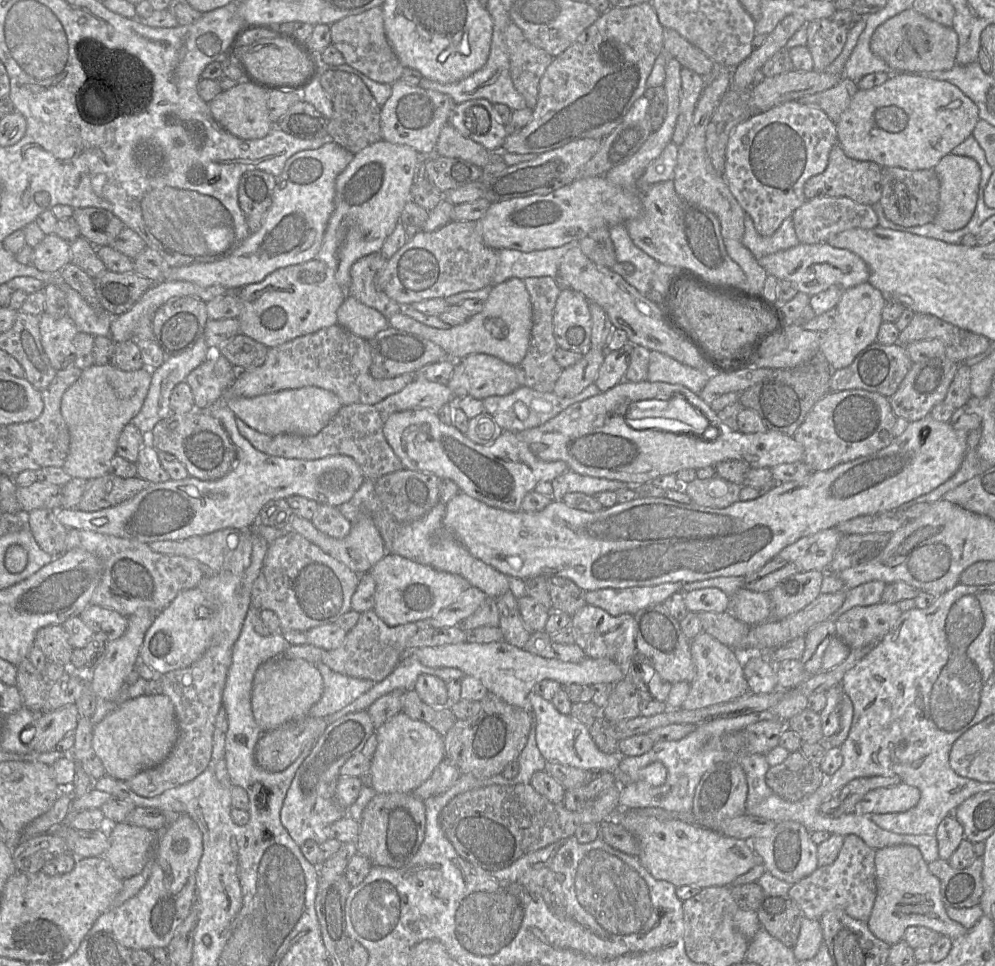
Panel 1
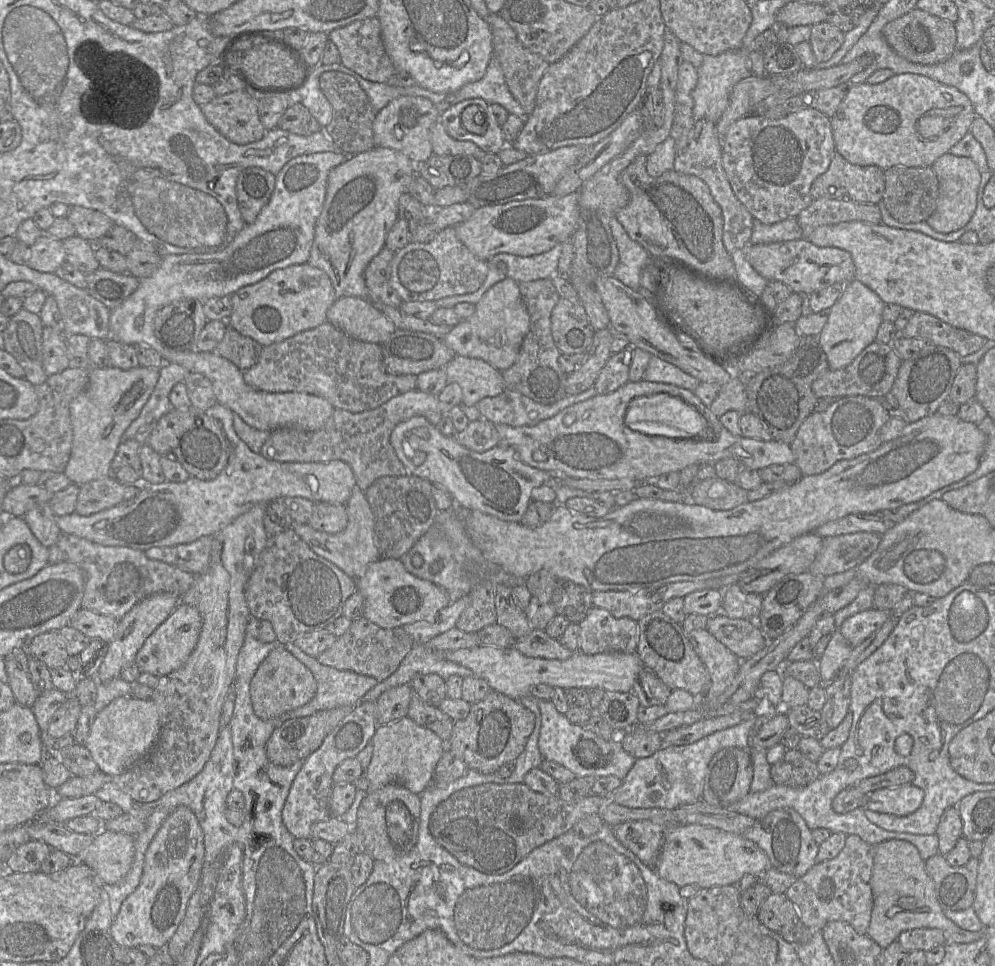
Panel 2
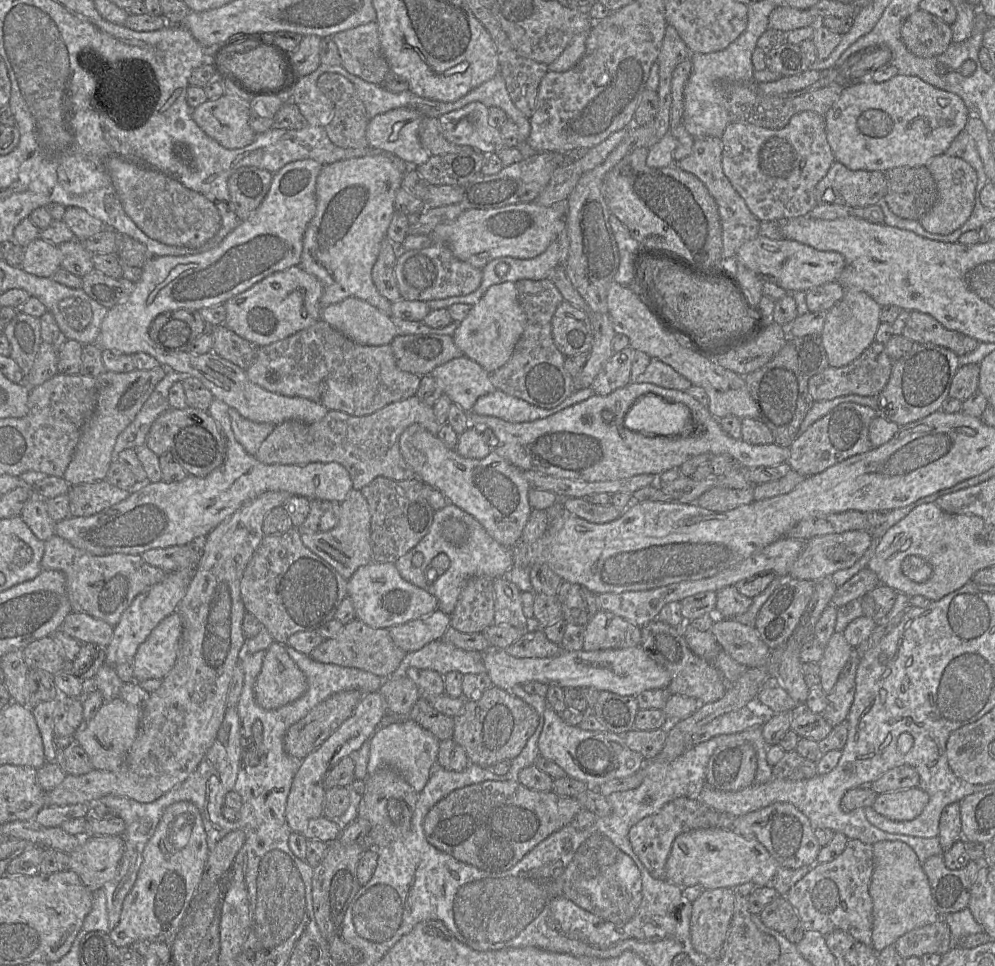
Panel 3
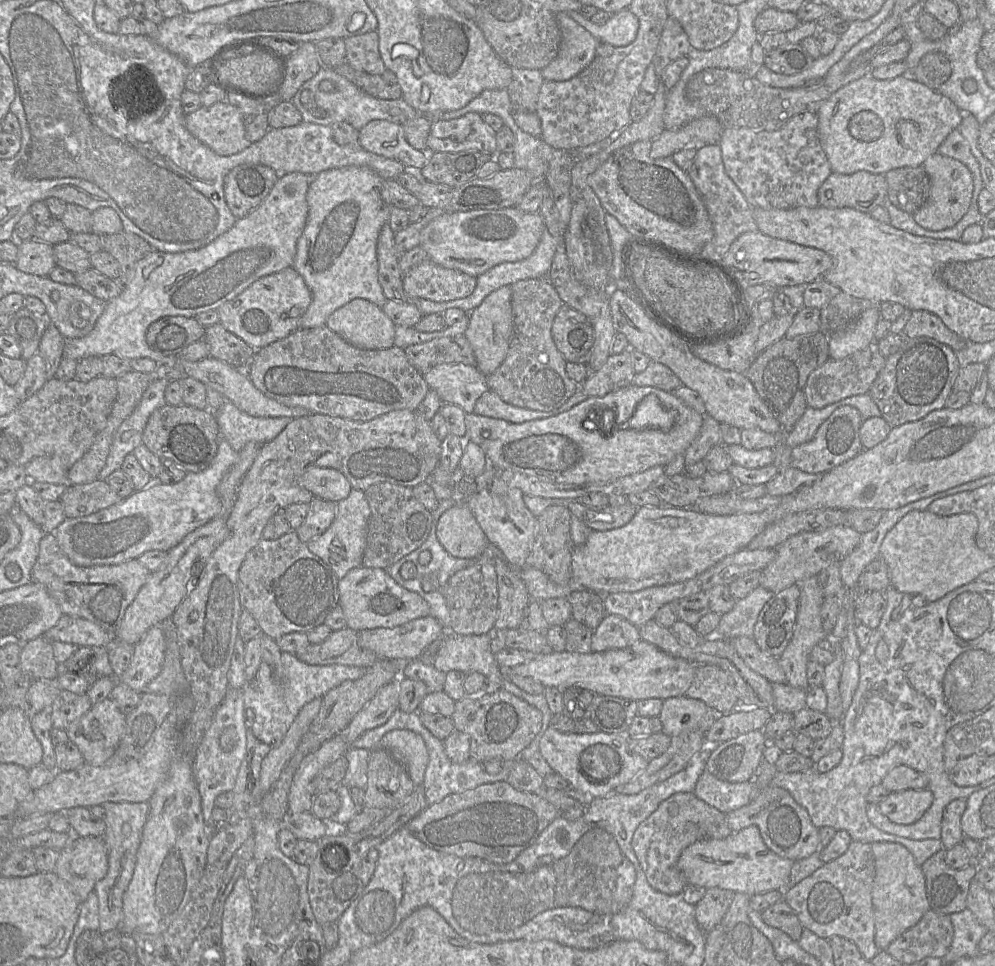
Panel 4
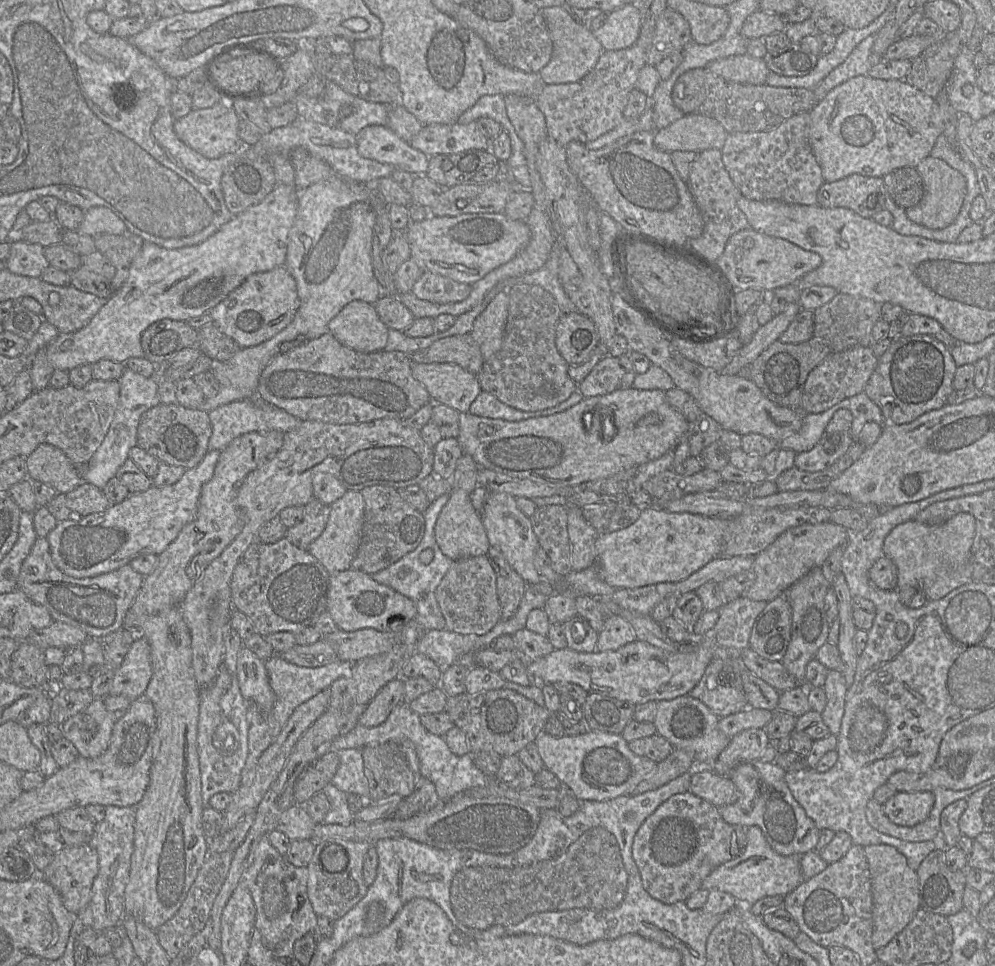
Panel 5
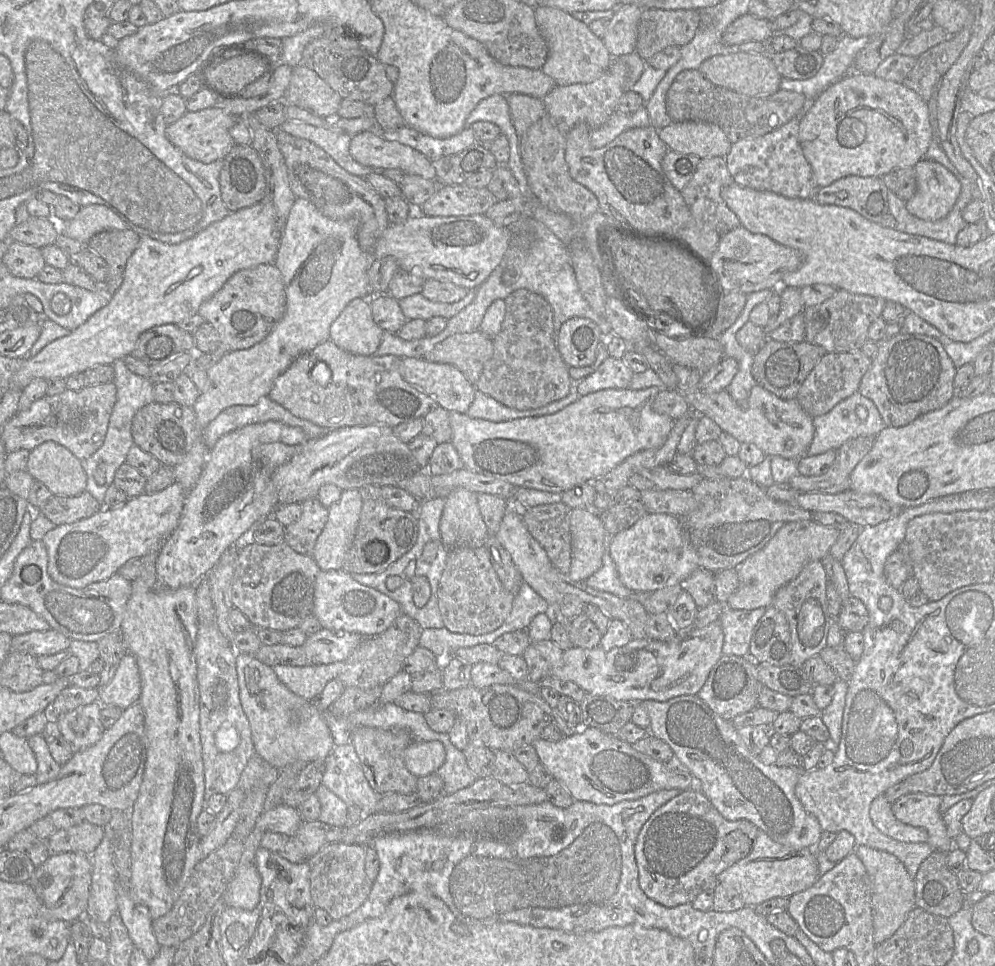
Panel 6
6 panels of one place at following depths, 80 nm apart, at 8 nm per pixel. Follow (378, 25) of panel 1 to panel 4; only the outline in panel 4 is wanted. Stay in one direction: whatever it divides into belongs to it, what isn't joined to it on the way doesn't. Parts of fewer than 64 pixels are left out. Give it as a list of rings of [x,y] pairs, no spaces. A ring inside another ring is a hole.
[[[377,31],[350,36],[344,39],[345,62],[356,71],[382,75],[386,67],[379,53]]]

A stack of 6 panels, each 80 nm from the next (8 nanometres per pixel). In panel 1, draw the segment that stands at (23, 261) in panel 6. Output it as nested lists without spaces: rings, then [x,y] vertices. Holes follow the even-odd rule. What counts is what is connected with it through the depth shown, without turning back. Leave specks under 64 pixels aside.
[[[55,234],[46,235],[33,249],[33,265],[40,271],[58,274],[65,265],[71,263],[70,243]]]

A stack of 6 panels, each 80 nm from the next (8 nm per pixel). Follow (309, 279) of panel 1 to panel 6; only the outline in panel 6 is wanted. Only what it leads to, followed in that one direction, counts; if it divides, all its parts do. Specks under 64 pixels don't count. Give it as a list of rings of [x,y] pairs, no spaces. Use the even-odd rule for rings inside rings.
[[[262,264],[233,274],[211,298],[202,303],[198,313],[218,331],[226,353],[248,349],[261,342],[282,319],[286,309],[286,290],[279,269],[273,264]]]

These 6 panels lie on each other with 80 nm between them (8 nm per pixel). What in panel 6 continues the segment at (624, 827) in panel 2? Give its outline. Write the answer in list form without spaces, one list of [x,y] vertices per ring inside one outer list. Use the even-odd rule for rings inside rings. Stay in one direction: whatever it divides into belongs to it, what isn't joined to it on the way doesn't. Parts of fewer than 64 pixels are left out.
[[[697,787],[681,791],[656,809],[639,832],[634,847],[639,886],[647,897],[668,908],[692,903],[704,890],[714,889],[720,873],[748,856],[758,831],[758,827],[748,820],[726,820]]]

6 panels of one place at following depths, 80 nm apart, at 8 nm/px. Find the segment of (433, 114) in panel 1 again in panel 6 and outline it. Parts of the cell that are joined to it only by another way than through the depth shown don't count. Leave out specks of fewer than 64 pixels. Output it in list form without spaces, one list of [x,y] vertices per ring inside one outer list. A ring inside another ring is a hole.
[[[363,131],[354,135],[350,154],[356,162],[374,171],[399,169],[406,175],[436,180],[436,171],[425,155],[399,142],[388,141],[375,132]]]

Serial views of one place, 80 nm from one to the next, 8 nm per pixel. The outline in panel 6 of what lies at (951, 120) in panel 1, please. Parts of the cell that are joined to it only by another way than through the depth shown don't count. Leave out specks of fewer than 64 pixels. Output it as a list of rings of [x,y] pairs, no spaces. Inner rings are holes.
[[[853,72],[831,84],[814,99],[814,104],[800,121],[798,138],[812,168],[817,190],[846,176],[881,178],[894,169],[914,167],[924,158],[934,140],[934,132],[928,104],[915,91],[874,74]]]

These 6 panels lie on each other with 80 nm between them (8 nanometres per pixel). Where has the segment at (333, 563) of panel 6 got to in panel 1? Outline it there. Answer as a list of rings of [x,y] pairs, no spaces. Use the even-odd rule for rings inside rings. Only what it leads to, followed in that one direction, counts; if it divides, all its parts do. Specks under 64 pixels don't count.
[[[367,513],[360,514],[354,522],[351,522],[349,534],[342,539],[332,538],[322,533],[310,520],[293,514],[289,524],[291,530],[301,534],[308,541],[318,546],[323,552],[342,562],[359,575],[370,571],[372,566],[380,561],[385,555],[384,542],[375,526],[373,517]]]

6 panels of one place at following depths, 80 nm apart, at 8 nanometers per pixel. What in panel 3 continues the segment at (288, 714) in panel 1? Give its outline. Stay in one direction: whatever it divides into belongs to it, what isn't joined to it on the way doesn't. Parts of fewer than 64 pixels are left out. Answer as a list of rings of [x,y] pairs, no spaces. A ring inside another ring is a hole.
[[[273,641],[253,686],[257,704],[266,710],[278,709],[302,697],[307,688],[305,675],[290,658],[285,645]]]

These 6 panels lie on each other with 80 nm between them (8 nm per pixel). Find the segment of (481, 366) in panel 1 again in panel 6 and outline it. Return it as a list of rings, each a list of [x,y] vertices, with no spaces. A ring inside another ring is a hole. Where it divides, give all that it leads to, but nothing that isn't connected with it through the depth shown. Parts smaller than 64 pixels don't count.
[[[403,358],[400,373],[409,384],[449,412],[467,414],[474,400],[475,385],[453,365]]]

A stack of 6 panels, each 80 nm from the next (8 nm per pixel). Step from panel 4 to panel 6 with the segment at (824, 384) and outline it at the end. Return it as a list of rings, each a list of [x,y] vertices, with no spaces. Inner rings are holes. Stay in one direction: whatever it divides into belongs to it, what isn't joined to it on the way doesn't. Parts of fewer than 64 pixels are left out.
[[[860,349],[850,352],[826,353],[801,385],[796,400],[802,409],[813,418],[828,413],[839,402],[858,391],[860,382],[871,362],[872,359]]]

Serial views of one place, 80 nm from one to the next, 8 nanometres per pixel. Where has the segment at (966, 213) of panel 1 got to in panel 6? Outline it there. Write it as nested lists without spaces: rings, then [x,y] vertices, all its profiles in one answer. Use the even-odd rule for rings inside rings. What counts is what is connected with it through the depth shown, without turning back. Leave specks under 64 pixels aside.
[[[923,158],[914,166],[917,190],[906,202],[913,216],[937,221],[949,214],[961,193],[959,179],[942,164]]]

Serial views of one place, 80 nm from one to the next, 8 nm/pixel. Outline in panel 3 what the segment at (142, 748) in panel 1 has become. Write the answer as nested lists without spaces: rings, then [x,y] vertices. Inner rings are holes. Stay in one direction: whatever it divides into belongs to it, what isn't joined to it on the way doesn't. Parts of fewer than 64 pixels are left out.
[[[116,697],[104,703],[96,715],[76,731],[74,738],[89,756],[95,770],[116,771],[120,768],[137,737],[141,716],[142,707]]]

